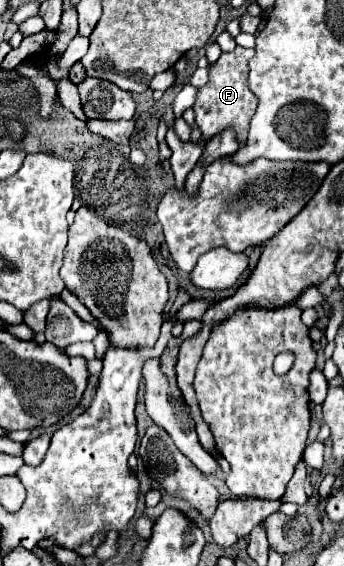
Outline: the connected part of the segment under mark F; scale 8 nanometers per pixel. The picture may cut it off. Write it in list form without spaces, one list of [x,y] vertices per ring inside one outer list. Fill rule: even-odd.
[[[237,46],[233,52],[223,52],[219,60],[209,66],[209,80],[205,86],[199,88],[197,102],[193,106],[197,126],[205,140],[211,140],[213,136],[225,130],[233,130],[237,134],[239,148],[247,144],[245,138],[247,138],[249,123],[258,105],[258,100],[249,90],[249,82],[247,82],[247,70],[251,58],[253,58],[253,48]]]

